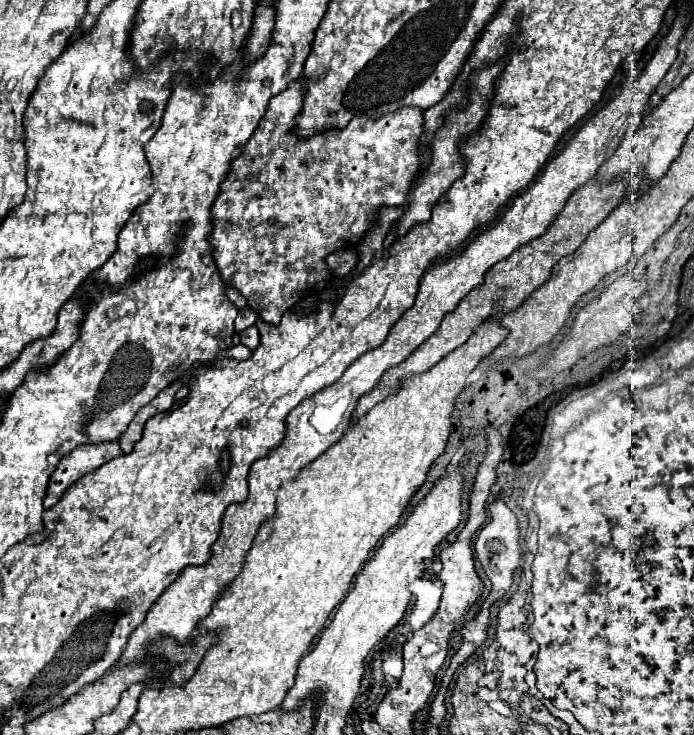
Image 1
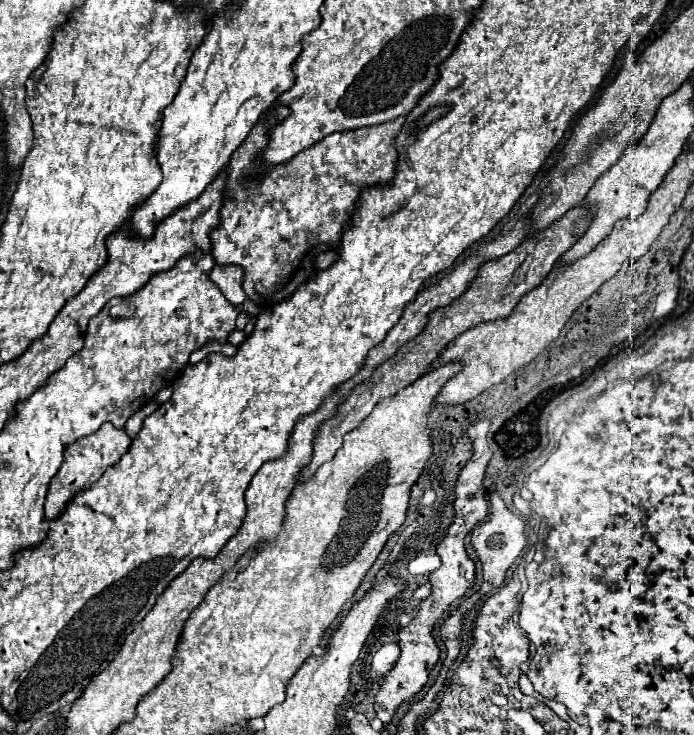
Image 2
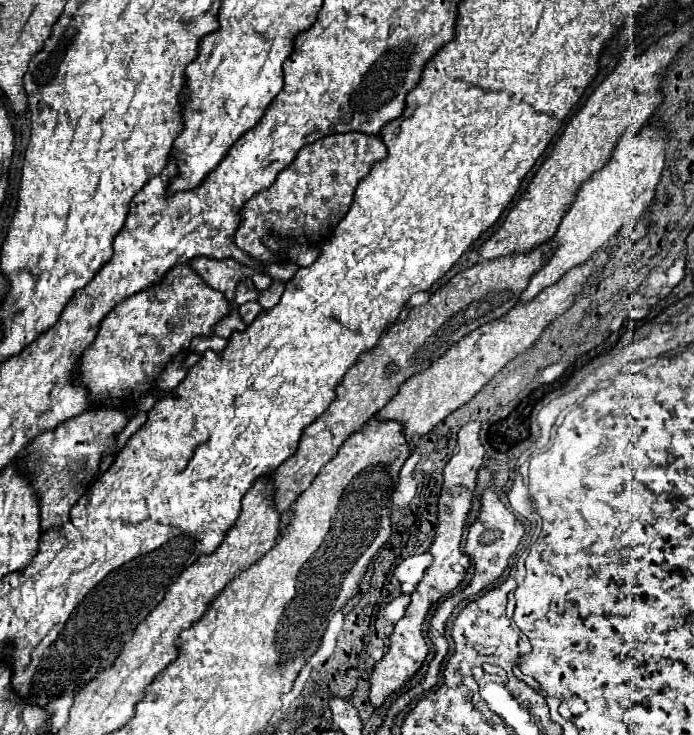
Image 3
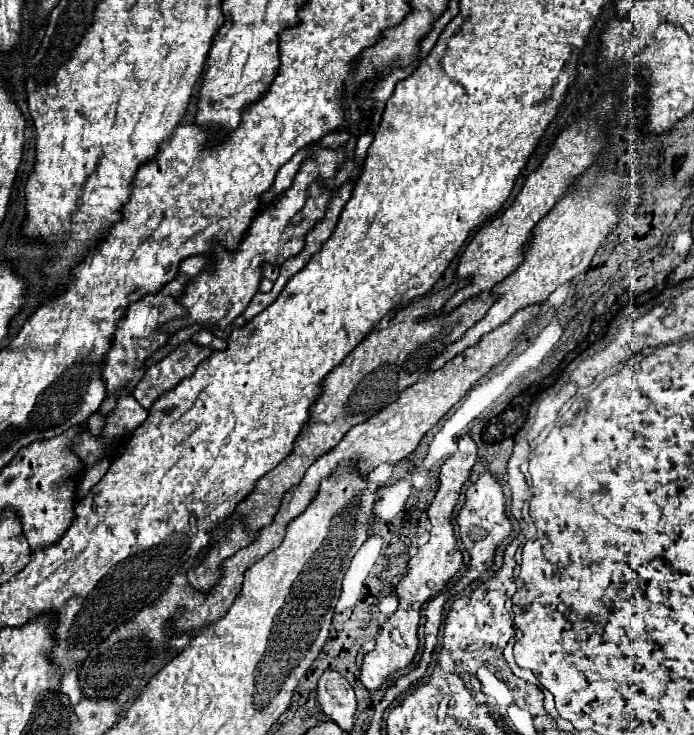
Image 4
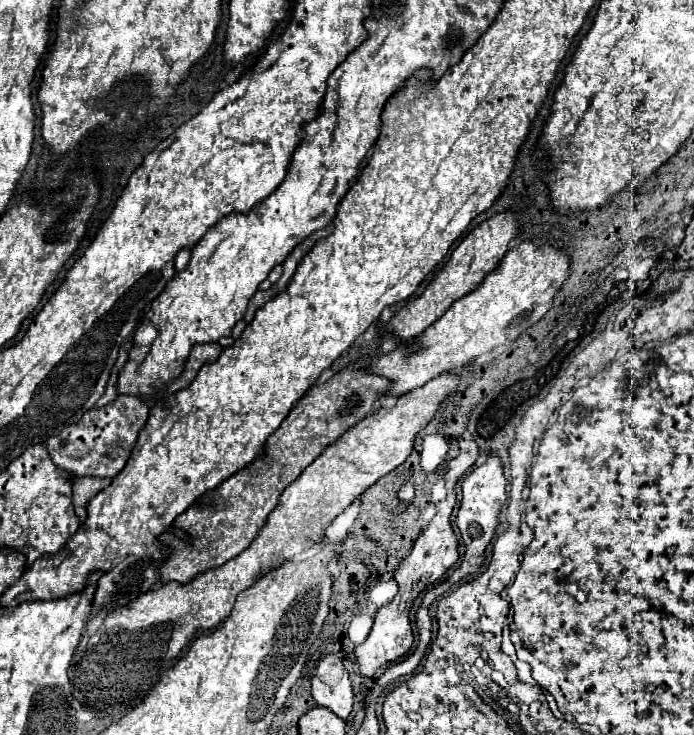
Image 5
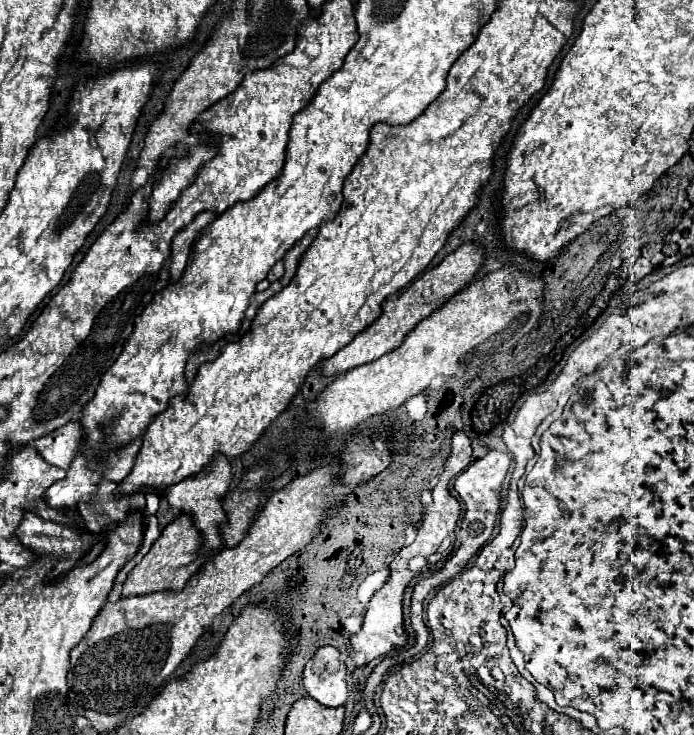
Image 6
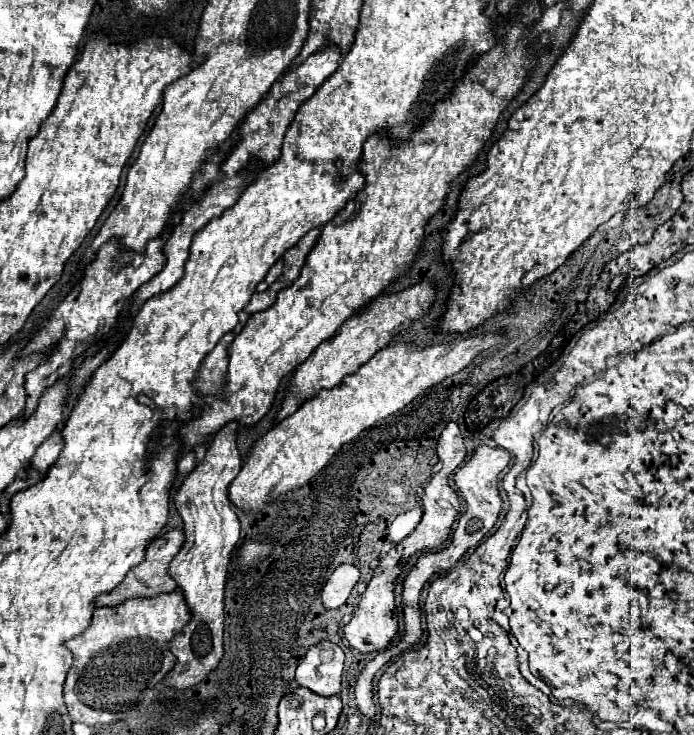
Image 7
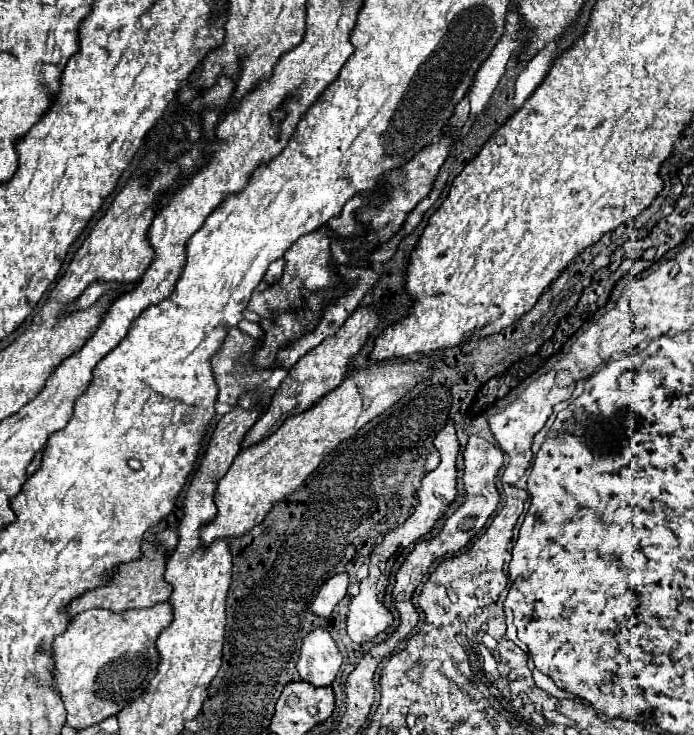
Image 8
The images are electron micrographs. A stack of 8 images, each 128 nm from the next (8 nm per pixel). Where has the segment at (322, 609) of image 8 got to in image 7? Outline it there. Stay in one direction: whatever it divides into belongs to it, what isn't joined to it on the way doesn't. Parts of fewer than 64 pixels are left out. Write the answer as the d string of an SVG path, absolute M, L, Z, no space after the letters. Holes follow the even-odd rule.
M342 564L334 570L330 580L324 586L322 592L322 602L326 608L340 608L346 598L350 596L354 584L360 580L360 572L352 564Z

